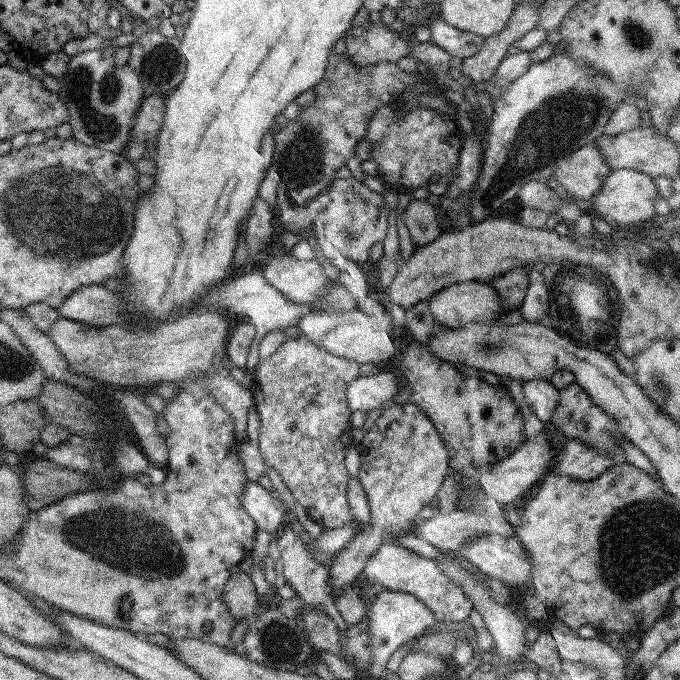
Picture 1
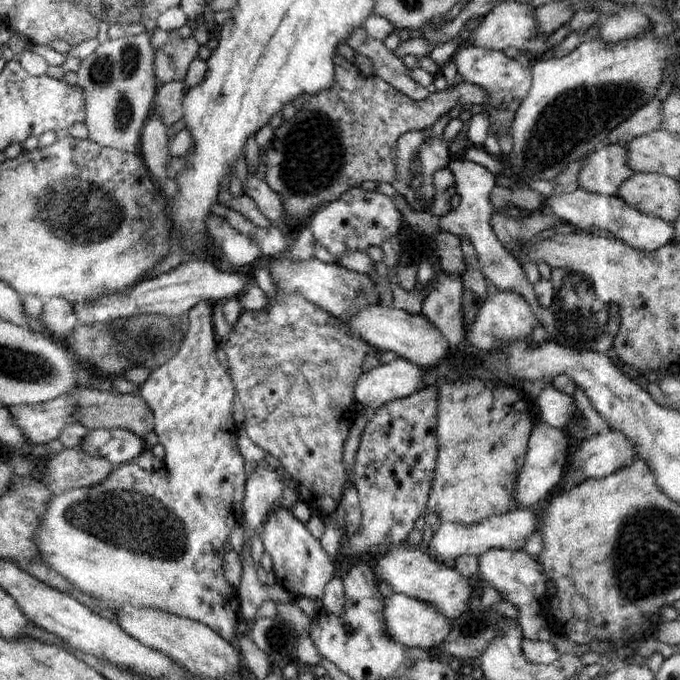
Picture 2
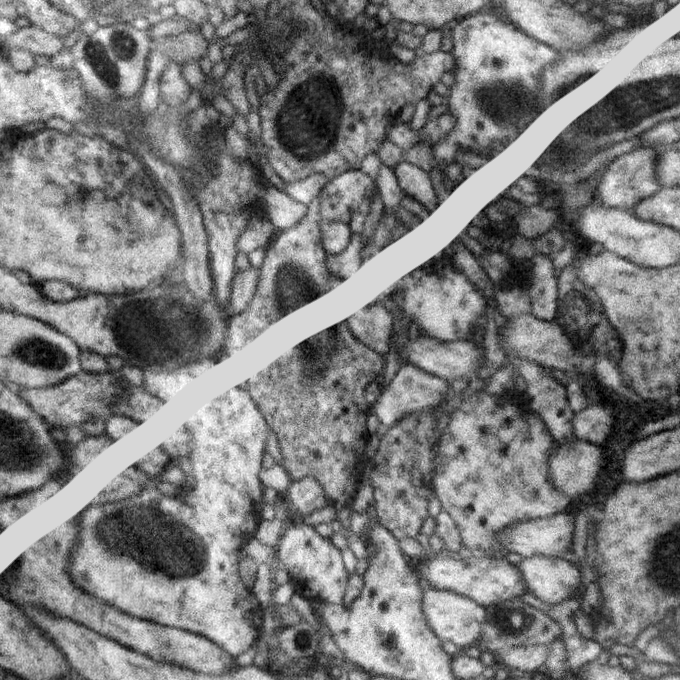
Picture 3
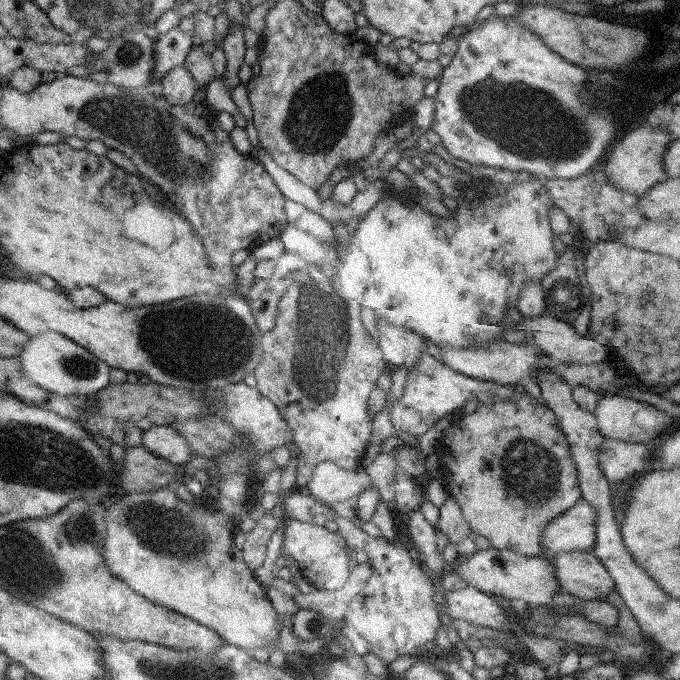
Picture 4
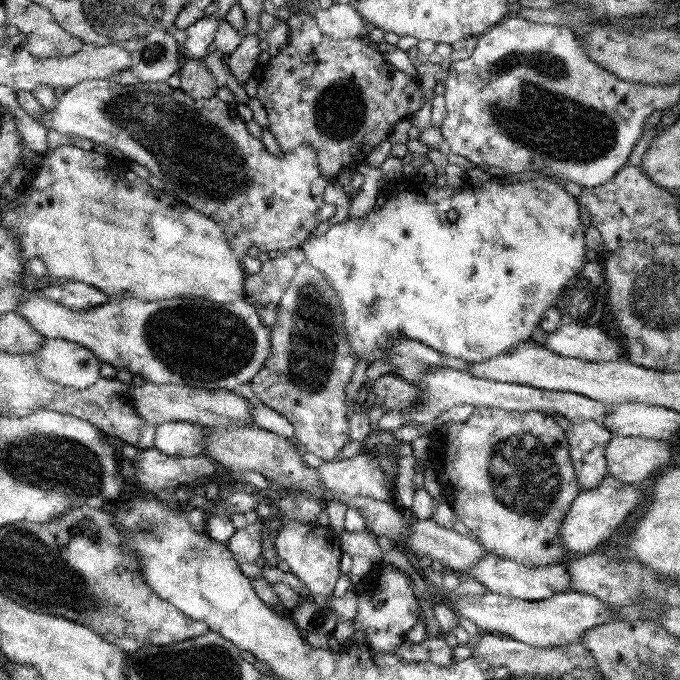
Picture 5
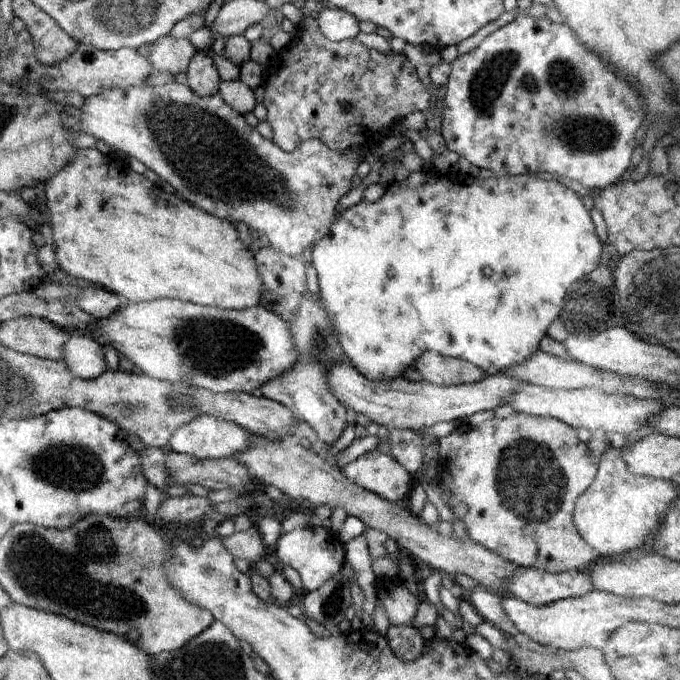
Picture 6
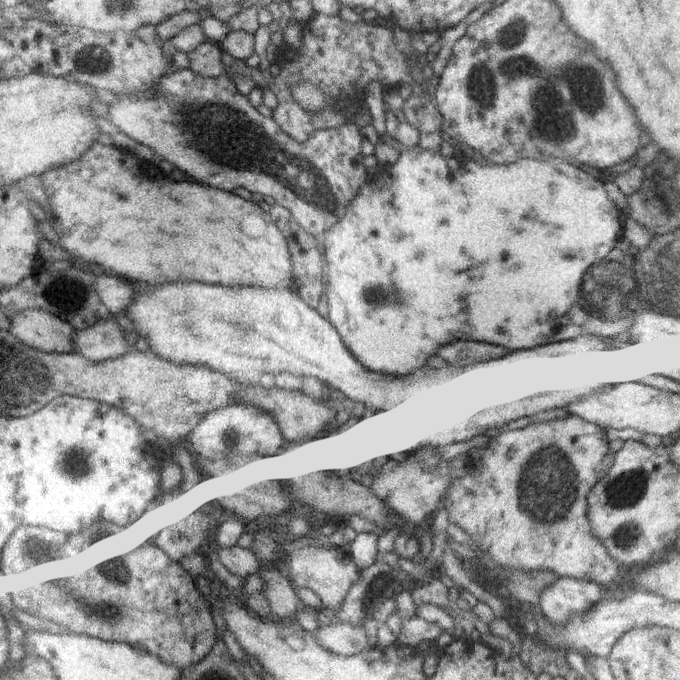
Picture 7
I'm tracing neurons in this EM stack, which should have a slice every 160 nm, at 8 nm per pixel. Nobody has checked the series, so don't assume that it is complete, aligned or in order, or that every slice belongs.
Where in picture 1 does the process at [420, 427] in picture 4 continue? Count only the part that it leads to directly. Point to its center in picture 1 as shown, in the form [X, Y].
[366, 393]

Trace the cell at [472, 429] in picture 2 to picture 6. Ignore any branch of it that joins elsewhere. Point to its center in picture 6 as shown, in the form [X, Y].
[514, 481]

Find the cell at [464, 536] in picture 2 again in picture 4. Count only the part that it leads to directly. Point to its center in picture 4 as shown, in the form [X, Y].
[575, 531]

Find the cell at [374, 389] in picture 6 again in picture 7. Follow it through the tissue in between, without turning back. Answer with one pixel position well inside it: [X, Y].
[250, 332]

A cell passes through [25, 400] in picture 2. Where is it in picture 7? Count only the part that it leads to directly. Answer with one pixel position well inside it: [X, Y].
[104, 342]

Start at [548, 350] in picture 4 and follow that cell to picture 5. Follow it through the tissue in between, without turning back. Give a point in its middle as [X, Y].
[585, 343]

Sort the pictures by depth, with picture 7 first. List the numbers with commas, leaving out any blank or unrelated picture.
7, 6, 5, 4, 3, 2, 1

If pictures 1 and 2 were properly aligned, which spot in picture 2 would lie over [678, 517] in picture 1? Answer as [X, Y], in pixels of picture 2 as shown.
[673, 525]

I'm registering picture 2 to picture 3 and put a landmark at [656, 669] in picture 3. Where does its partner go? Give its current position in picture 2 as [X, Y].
[639, 666]

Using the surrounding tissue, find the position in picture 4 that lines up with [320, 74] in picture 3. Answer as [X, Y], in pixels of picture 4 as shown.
[316, 82]

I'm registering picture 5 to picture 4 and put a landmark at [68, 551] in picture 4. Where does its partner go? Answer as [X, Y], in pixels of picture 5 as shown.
[57, 550]

